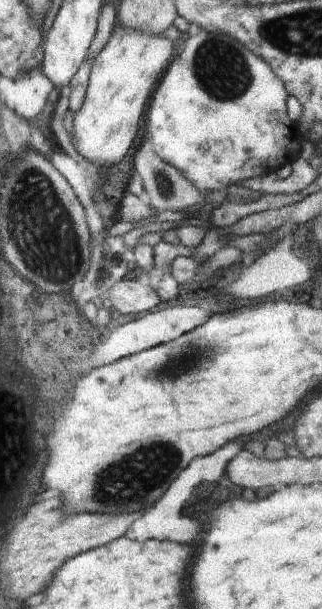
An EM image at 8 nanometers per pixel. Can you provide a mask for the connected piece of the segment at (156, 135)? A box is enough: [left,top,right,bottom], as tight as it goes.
[145,29,302,196]

